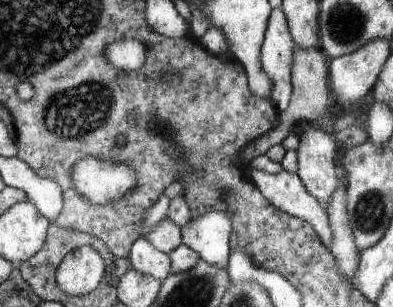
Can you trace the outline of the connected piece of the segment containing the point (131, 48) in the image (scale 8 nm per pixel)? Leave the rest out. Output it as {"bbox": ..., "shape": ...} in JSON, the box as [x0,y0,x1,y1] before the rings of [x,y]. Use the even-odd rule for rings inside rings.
{"bbox":[103,39,145,73],"shape":[[[123,39],[111,42],[105,46],[103,56],[107,60],[107,67],[112,67],[123,73],[135,72],[142,64],[145,51],[140,47],[138,40]]]}

